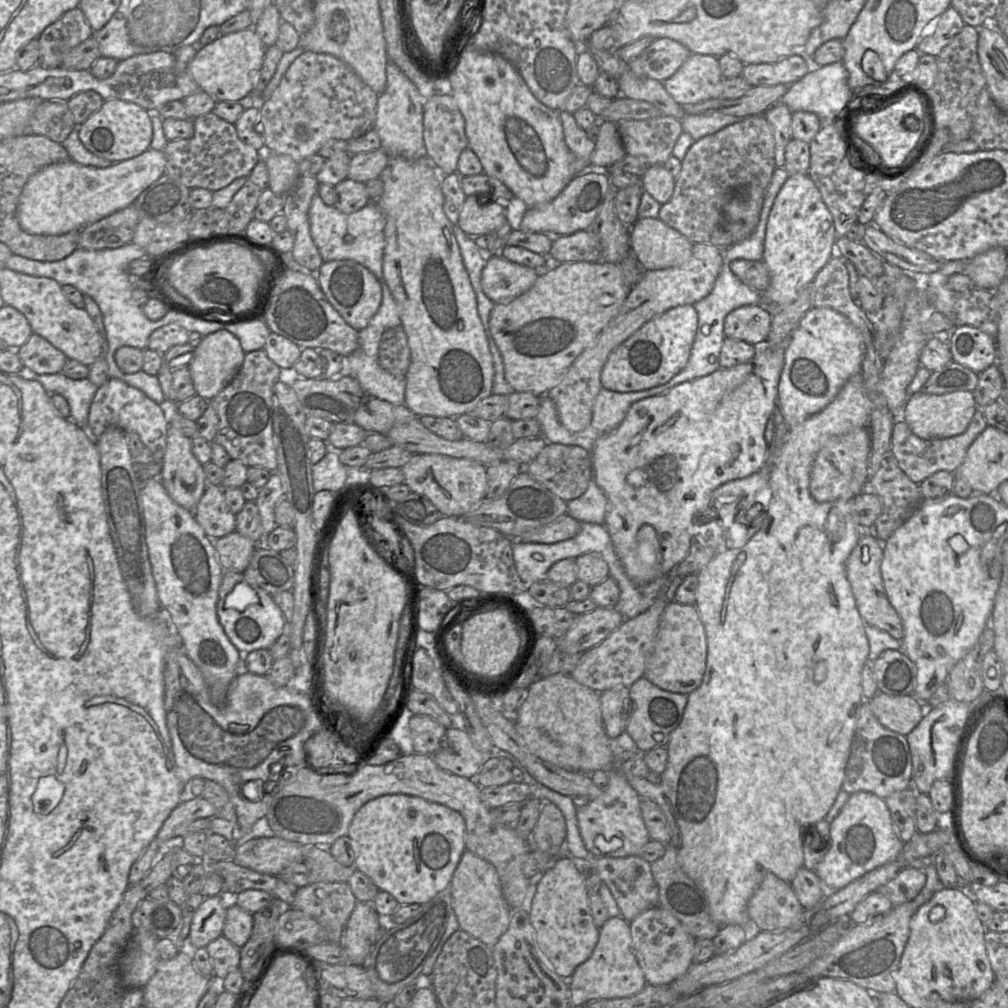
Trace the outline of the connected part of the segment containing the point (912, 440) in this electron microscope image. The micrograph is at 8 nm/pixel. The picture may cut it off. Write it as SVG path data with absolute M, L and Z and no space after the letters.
M977 408L963 433L948 438L926 440L915 435L902 417L897 418L891 435L892 451L900 469L913 482L920 484L938 471L944 470L954 473L963 462L969 446L987 425L982 409Z

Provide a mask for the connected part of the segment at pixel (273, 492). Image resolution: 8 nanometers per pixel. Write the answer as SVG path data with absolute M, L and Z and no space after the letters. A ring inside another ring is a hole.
M276 471L272 472L269 481L259 489L258 497L254 501L261 516L264 538L277 527L275 508L283 498L284 492L281 478Z

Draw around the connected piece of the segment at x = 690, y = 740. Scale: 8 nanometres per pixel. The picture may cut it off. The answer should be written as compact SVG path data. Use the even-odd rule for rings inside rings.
M859 372L853 376L851 376L847 382L841 387L837 395L834 399L820 412L808 417L801 423L797 424L796 426L792 426L789 429L789 433L786 436L784 443L781 447L777 450L770 450L768 447L768 462L770 463L770 474L769 474L769 485L772 492L772 497L770 503L768 505L767 513L763 512L762 510L755 511L751 517L747 516L748 524L743 524L747 526L749 532L752 531L753 527L758 527L758 531L753 533L751 537L747 538L747 542L738 548L731 548L727 550L719 550L719 552L698 572L696 573L698 576L698 585L695 593L695 603L694 605L697 608L699 613L700 620L704 626L706 639L707 639L707 659L706 659L706 669L704 672L704 676L700 686L695 689L694 691L690 692L687 697L687 704L685 706L682 719L675 728L672 733L670 734L670 739L667 744L667 752L668 752L668 759L667 759L667 766L662 773L662 781L660 784L653 784L648 781L645 777L637 777L630 772L627 772L623 769L623 772L633 789L635 789L641 798L648 798L654 801L659 807L662 809L663 813L665 814L667 823L670 827L671 832L671 844L676 848L678 861L682 870L692 878L704 891L705 896L708 901L709 911L712 919L721 927L730 925L730 924L737 924L744 926L746 928L751 927L750 917L748 914L748 902L750 898L753 896L755 891L757 890L758 881L753 880L753 872L757 868L766 868L768 872L772 872L777 875L780 879L791 883L794 879L797 871L804 866L804 854L803 854L803 834L804 831L811 825L823 820L828 811L831 809L832 805L834 804L836 797L839 791L842 789L842 783L845 776L845 770L848 763L848 759L850 757L850 750L851 745L853 742L853 737L855 734L856 723L858 720L858 715L860 711L861 704L865 701L862 691L862 669L866 662L868 661L868 654L869 654L869 642L865 633L865 622L863 621L862 617L856 606L856 601L851 589L851 585L847 579L846 571L845 571L845 561L848 558L849 554L856 546L859 537L861 535L861 531L868 531L870 529L861 529L853 520L853 500L837 500L833 502L817 502L813 499L810 494L810 476L812 466L815 460L815 457L821 447L832 437L847 434L855 429L859 428L868 428L870 425L870 417L872 413L872 404L867 395L867 391L864 385L864 380L862 373ZM761 515L765 515L766 519L764 523L758 525L759 518Z

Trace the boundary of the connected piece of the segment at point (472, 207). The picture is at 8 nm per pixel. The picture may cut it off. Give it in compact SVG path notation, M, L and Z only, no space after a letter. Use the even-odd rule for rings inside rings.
M469 195L461 206L456 225L470 237L490 234L506 222L505 203L482 200L479 196Z

